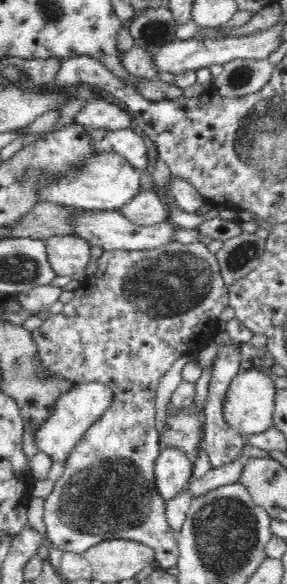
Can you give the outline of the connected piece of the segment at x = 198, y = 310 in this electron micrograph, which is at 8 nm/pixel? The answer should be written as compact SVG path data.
M171 242L158 248L150 250L123 251L113 250L104 251L98 259L97 271L90 276L85 277L85 281L77 287L75 297L67 303L57 315L50 315L42 323L41 327L31 332L33 343L39 349L37 353L37 362L43 368L43 372L49 376L49 379L65 380L71 383L84 384L91 382L101 382L113 390L113 401L103 412L103 415L93 423L93 427L83 435L83 439L77 443L64 463L64 470L55 482L52 492L47 499L44 499L44 522L46 535L51 544L63 552L85 553L96 543L110 539L129 539L144 543L155 550L156 563L161 568L175 568L178 562L178 543L177 535L171 531L166 516L165 498L159 494L155 487L154 469L157 458L161 453L160 434L155 426L155 391L161 377L163 377L179 358L200 354L200 352L210 342L214 342L215 337L221 333L219 325L219 316L222 311L229 306L228 288L225 286L225 280L221 276L221 267L215 253L211 251L208 245L202 242L191 242L184 244L181 242Z

